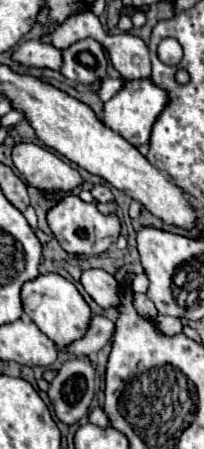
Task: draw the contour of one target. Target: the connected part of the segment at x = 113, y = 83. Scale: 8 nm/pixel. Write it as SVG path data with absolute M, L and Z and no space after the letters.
M105 78L101 81L98 95L103 102L110 100L122 87L124 79Z

